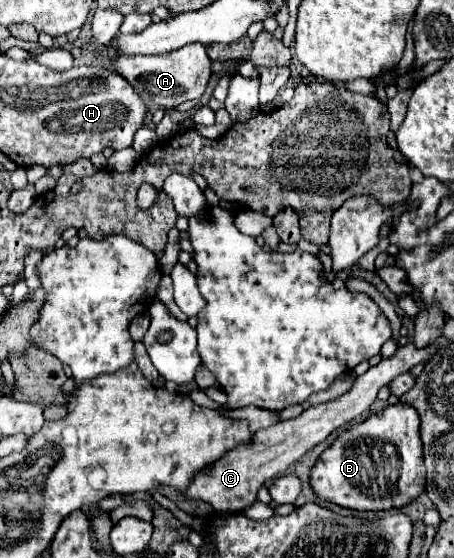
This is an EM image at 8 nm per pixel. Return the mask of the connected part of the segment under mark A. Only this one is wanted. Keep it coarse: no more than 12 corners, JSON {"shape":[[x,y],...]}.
{"shape":[[206,47],[118,55],[110,65],[146,103],[200,99],[212,75]]}

